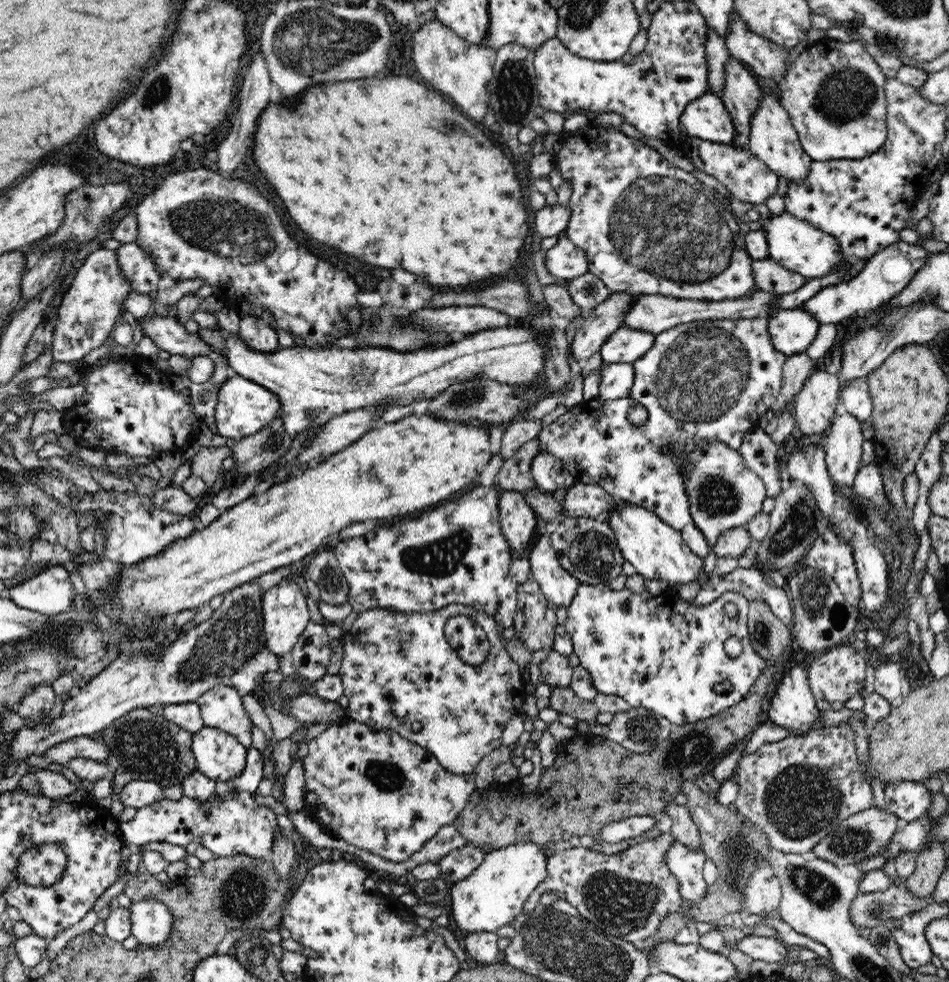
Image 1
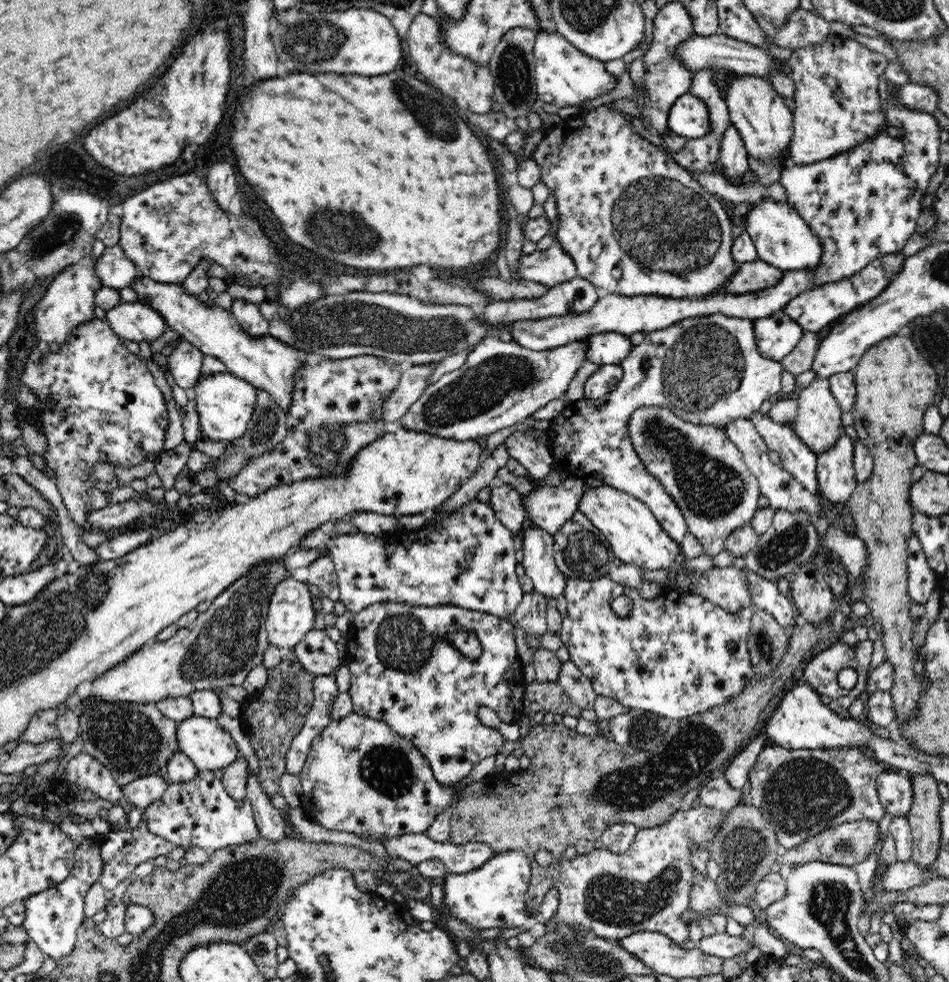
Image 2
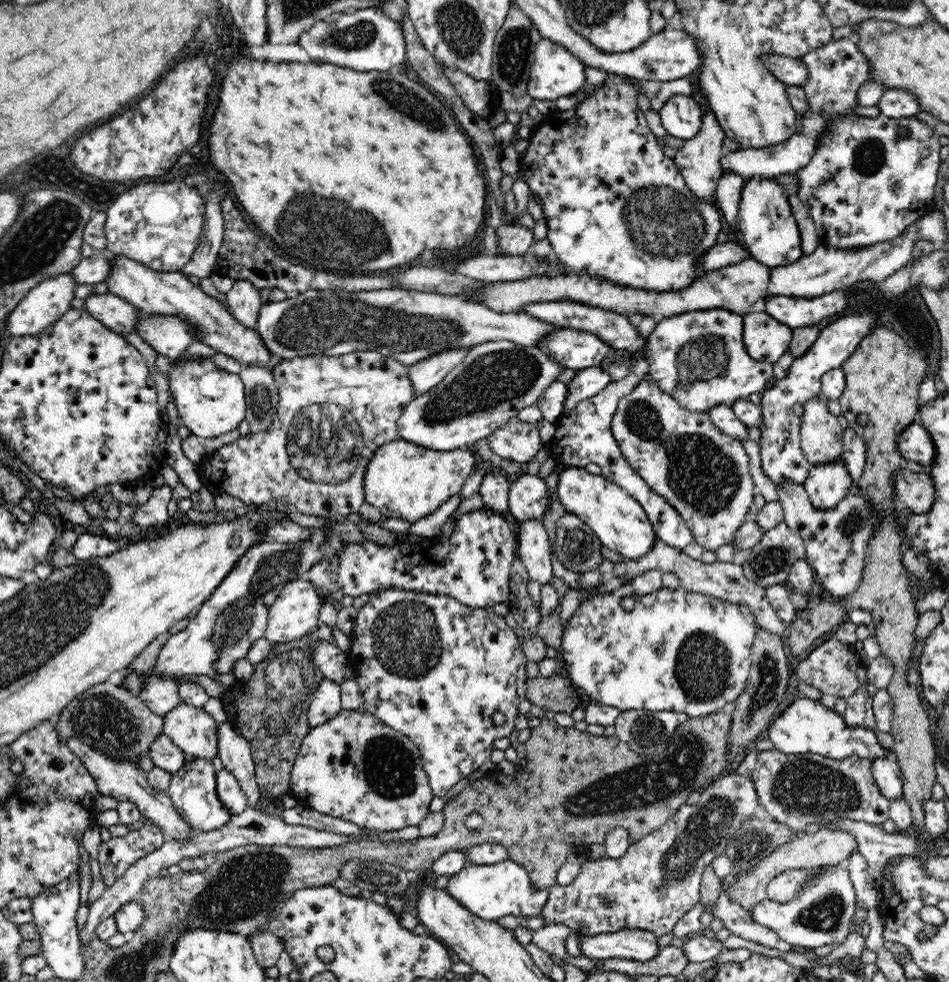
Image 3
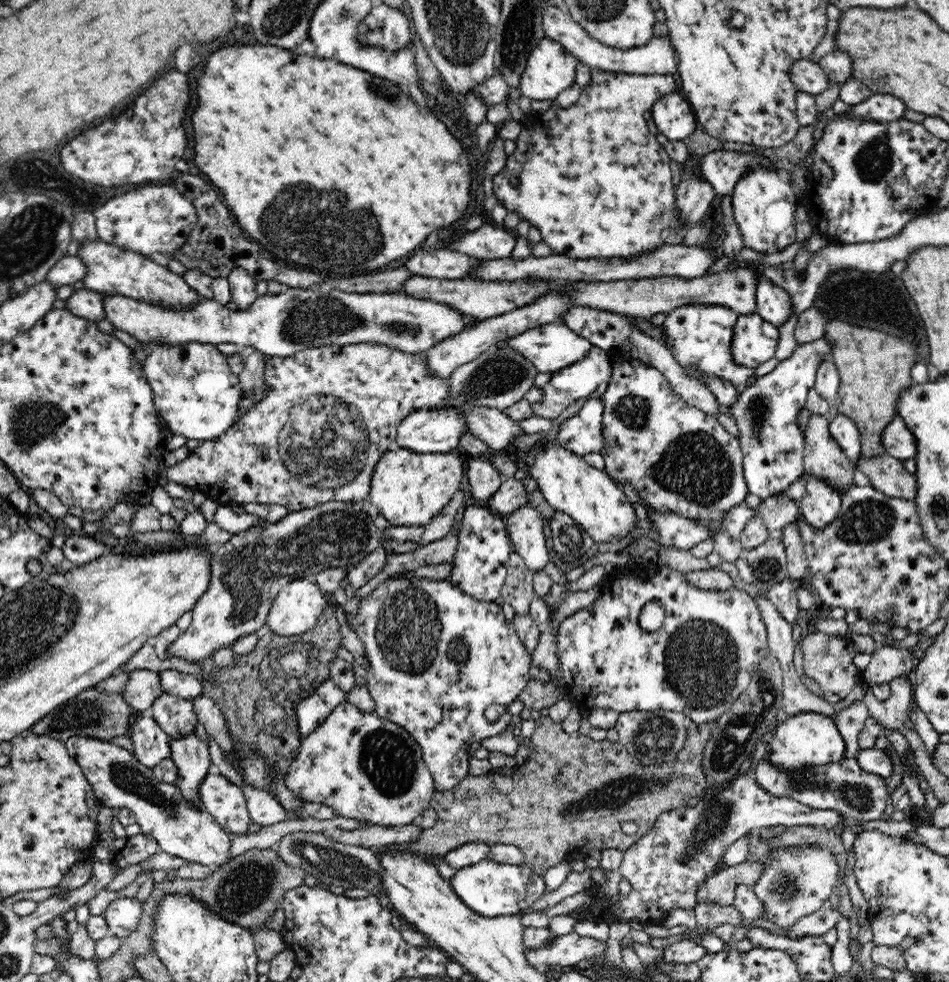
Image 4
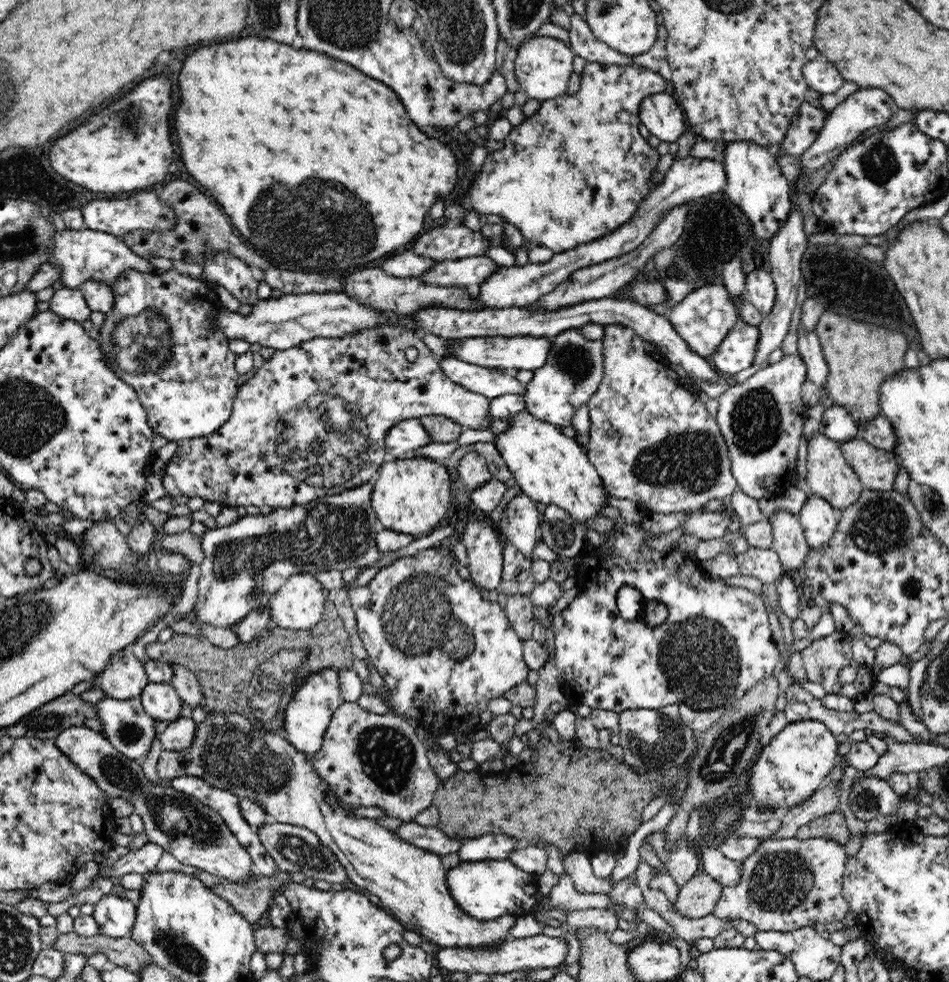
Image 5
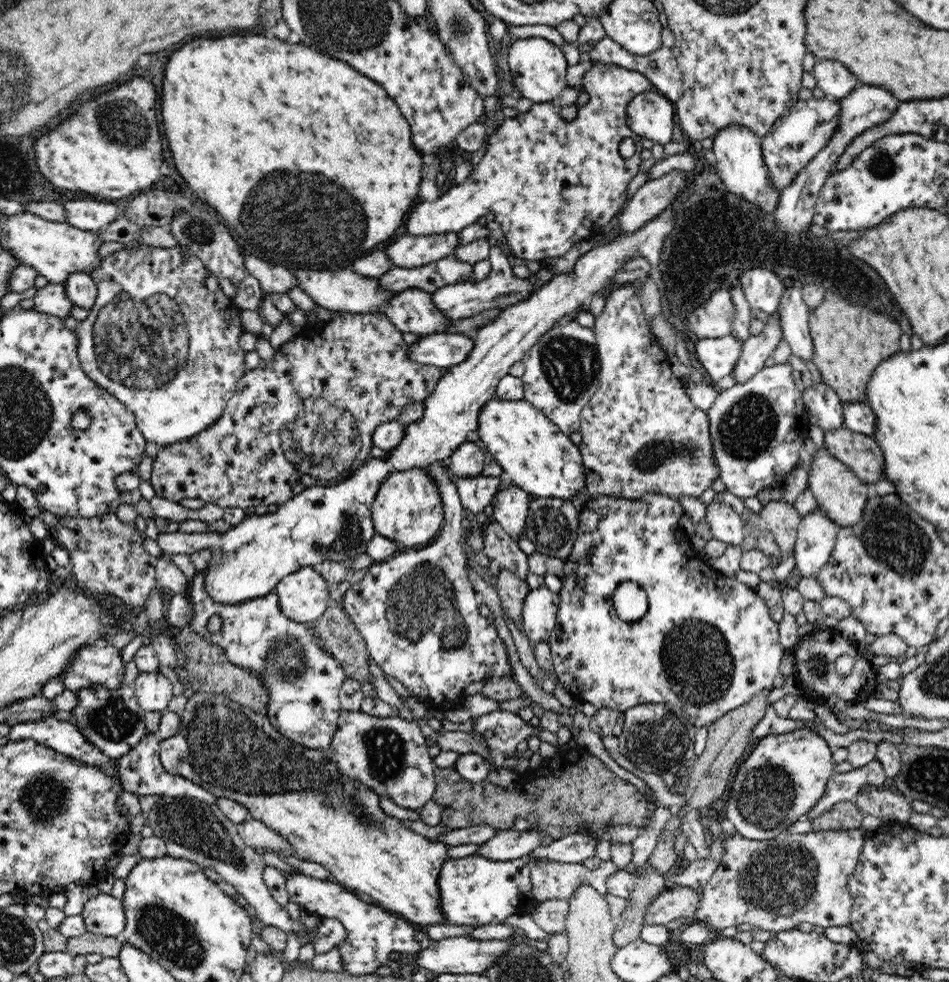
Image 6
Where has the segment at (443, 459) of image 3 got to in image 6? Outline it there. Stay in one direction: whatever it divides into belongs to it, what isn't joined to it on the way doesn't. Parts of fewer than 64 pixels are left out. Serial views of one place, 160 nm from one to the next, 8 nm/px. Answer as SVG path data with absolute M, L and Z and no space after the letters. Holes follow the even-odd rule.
M420 468L390 474L371 504L371 517L375 532L396 542L402 550L423 547L433 542L445 521L437 485Z

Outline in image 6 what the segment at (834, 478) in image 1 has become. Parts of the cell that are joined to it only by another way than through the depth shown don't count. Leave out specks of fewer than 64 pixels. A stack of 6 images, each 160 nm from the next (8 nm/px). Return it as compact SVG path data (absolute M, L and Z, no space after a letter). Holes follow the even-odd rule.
M820 508L802 517L793 551L795 566L802 576L818 576L822 567L830 561L840 529L840 525Z

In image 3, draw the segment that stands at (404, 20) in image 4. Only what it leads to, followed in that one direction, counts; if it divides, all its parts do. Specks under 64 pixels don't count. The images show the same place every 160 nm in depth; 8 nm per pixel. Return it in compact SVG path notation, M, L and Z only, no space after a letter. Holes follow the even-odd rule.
M380 7L356 10L352 14L334 13L326 21L315 22L312 28L299 38L299 44L306 50L308 59L314 61L326 60L327 63L361 70L362 72L370 72L370 70L390 71L392 66L402 64L407 57L405 36L401 23L392 20Z

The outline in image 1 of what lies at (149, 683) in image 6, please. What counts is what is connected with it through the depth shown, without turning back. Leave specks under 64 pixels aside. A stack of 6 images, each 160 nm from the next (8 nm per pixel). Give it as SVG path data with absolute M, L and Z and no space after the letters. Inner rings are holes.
M204 724L202 728L198 728L198 732L192 733L190 748L192 749L197 769L213 781L222 780L222 782L226 782L230 778L234 778L236 774L240 774L240 770L244 770L247 748L240 744L233 734L228 734L223 730Z

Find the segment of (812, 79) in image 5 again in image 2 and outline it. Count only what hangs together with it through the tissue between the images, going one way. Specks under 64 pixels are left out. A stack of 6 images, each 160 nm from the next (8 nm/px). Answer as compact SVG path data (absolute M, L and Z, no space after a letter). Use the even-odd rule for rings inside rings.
M694 32L686 40L682 40L678 46L674 46L674 50L670 53L692 74L710 69L727 69L738 75L756 75L764 78L778 76L778 74L790 77L792 74L792 65L789 61L780 63L765 48L732 38L722 32L710 34L710 36L702 36Z

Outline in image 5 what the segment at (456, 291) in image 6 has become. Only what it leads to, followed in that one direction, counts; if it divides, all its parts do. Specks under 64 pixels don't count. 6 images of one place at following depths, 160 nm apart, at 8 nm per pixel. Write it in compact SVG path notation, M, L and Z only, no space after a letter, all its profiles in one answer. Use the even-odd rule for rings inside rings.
M691 155L674 160L667 170L664 178L653 188L648 190L646 198L642 198L636 213L630 216L628 222L616 227L610 234L604 234L602 238L584 242L570 250L555 254L549 261L543 263L528 262L523 266L499 263L498 270L494 270L486 280L473 287L475 293L471 293L474 303L480 308L505 309L510 307L530 307L537 300L552 292L574 270L590 264L620 256L630 250L636 250L640 243L654 230L654 227L664 218L668 212L672 212L678 206L688 205L708 194L716 194L726 188L726 171L722 162L712 159L698 159Z

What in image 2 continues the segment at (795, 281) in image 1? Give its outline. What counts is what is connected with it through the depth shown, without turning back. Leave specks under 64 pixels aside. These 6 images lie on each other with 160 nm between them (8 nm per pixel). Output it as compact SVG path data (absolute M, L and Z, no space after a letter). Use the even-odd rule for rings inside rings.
M760 257L750 262L738 264L736 272L726 280L724 286L714 290L705 298L714 295L741 295L764 290L768 286L774 286L782 278L783 270L764 262Z

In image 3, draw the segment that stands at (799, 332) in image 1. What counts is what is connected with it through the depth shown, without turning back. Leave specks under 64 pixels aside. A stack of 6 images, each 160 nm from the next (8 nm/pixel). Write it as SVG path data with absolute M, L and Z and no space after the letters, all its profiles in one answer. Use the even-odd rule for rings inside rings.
M766 311L743 315L742 322L742 343L752 359L774 364L788 350L792 329Z

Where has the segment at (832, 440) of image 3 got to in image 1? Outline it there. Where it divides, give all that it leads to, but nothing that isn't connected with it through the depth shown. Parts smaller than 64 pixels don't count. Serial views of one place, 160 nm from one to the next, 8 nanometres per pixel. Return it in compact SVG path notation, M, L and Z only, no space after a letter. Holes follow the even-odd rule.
M825 371L811 373L792 400L792 413L802 436L825 437L841 408L841 383Z

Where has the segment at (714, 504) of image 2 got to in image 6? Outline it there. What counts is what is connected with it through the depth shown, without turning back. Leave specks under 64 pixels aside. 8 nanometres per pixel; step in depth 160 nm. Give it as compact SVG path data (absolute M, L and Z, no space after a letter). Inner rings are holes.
M635 284L611 288L604 300L604 308L593 326L601 366L599 387L581 412L582 443L578 448L586 480L585 495L642 498L646 493L656 493L674 499L680 496L698 498L719 479L707 411L692 404L683 382L669 370L668 355L646 325Z

